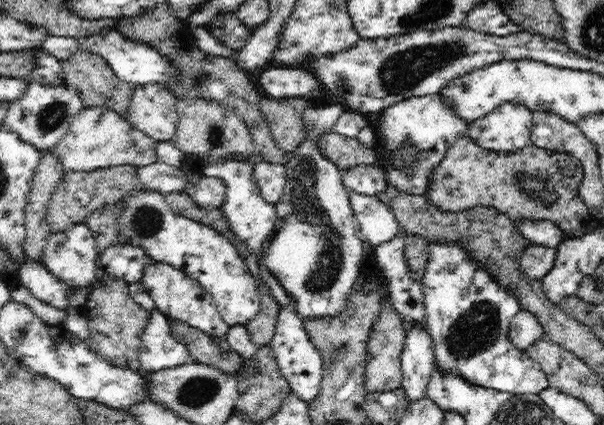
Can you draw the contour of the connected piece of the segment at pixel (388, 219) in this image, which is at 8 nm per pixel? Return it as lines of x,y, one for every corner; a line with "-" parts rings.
351,193
350,205
364,242
369,242
375,248
381,242
394,238
402,229
395,214
378,197

